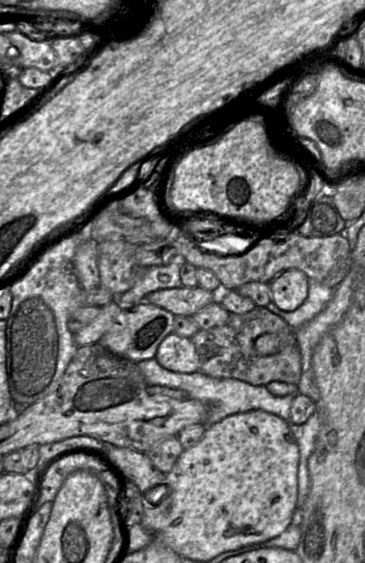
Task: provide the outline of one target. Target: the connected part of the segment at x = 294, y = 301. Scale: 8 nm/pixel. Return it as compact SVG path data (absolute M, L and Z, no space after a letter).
M288 269L270 282L270 288L275 305L282 311L293 312L307 299L309 277L299 269Z

